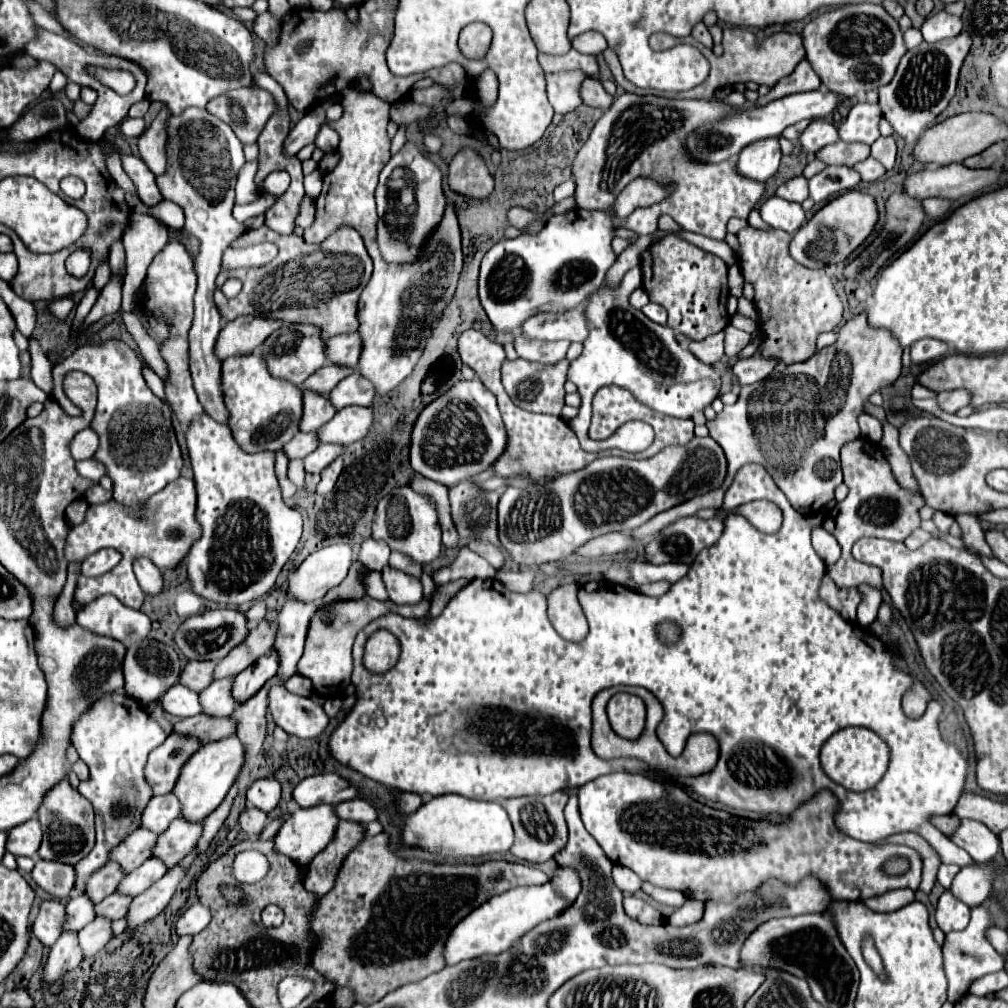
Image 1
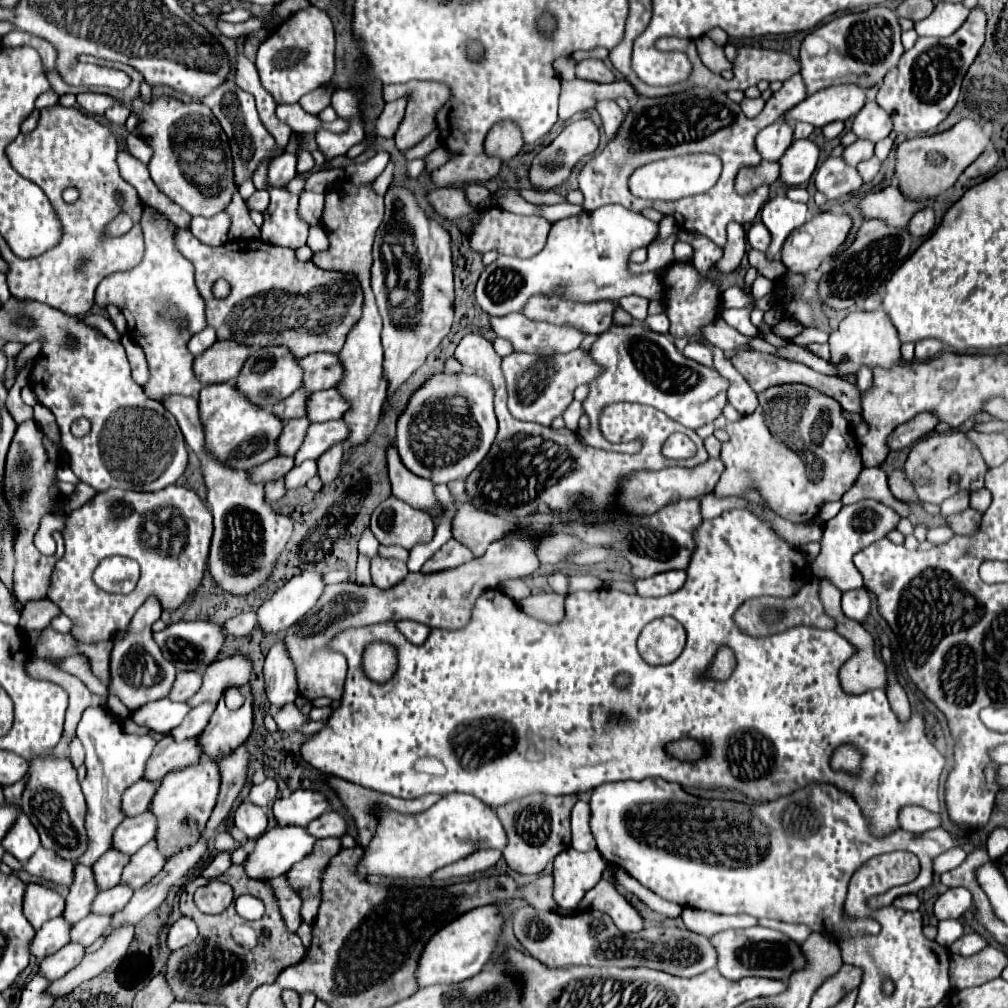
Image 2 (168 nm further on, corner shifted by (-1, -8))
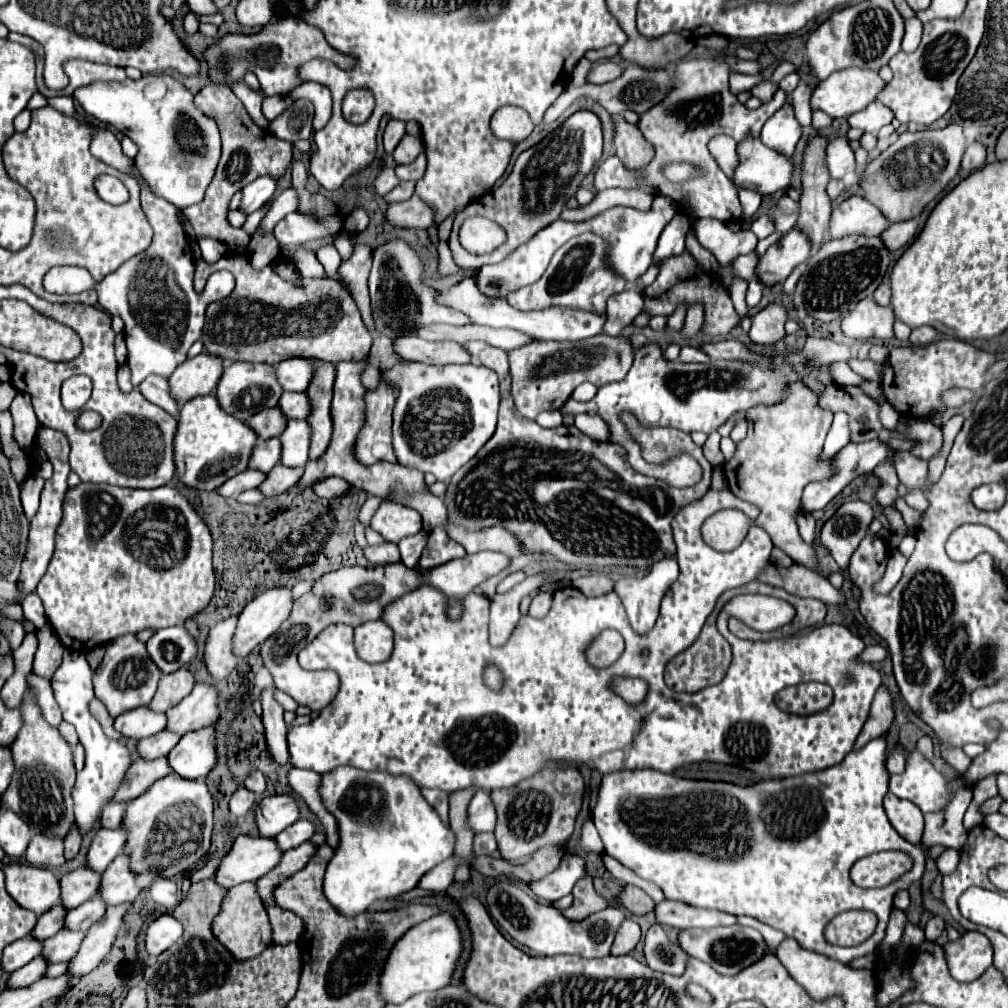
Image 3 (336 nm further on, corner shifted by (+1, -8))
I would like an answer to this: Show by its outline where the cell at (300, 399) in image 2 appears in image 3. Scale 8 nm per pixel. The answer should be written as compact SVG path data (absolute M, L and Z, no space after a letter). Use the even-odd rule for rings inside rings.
M277 407L269 409L269 411L259 411L257 415L253 415L253 419L247 421L249 427L253 427L257 439L271 439L271 437L279 437L281 431L285 429L285 415L281 415L281 411Z

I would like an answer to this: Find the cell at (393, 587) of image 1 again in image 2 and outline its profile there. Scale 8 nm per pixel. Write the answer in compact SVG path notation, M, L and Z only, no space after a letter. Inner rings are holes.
M373 559L371 561L371 577L373 585L379 589L391 589L401 583L409 575L407 565L395 559Z

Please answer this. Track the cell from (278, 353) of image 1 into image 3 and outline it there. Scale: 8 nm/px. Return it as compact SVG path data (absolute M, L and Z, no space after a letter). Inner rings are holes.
M231 363L231 365L227 365L223 369L221 381L217 383L217 389L215 389L217 403L221 403L221 409L227 415L233 415L239 421L253 417L257 411L275 407L277 399L281 397L283 391L273 375L273 371L275 371L275 367L269 367L263 363Z

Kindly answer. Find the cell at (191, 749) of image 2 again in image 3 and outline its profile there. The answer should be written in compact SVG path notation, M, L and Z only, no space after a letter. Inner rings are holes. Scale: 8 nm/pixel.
M135 759L133 765L129 767L125 779L121 781L121 787L117 789L115 797L111 801L117 803L127 803L135 797L139 797L141 793L145 793L155 781L159 781L161 777L169 775L169 765L167 759L155 759L155 761L143 761L143 759Z

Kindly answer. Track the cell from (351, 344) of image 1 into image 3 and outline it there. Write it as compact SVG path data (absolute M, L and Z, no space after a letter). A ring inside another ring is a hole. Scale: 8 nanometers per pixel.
M285 359L275 369L277 381L283 391L305 391L309 387L309 377L313 377L313 365L309 359Z

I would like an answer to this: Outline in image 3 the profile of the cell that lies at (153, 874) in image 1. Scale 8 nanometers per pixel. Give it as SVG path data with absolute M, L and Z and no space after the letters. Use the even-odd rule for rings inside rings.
M91 899L87 903L83 903L81 907L69 911L65 915L63 921L63 929L75 929L75 931L87 931L97 919L101 919L101 915L105 913L105 903L101 903L101 899Z

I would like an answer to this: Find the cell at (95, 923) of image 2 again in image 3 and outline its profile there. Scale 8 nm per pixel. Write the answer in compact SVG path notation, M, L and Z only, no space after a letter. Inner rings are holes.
M59 931L57 935L45 939L41 957L47 959L47 963L63 963L69 961L75 953L77 947L81 945L83 933L81 931Z

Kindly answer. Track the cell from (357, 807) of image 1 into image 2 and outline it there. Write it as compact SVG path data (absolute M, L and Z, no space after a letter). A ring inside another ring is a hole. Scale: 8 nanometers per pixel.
M327 811L323 817L311 821L307 825L307 831L311 831L311 835L315 835L317 839L323 839L323 837L343 837L347 833L347 821L339 813Z

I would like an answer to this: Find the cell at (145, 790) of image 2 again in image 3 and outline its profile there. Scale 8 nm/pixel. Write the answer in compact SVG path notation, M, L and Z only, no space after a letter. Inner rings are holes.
M107 803L103 807L103 815L101 815L101 827L103 829L119 829L123 813L125 813L127 803Z

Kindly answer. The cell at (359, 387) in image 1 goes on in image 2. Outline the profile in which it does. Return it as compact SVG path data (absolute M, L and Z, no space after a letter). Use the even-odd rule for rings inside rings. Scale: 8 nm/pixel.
M327 389L319 393L311 393L311 403L307 405L307 417L315 421L331 421L341 419L345 411L349 411L351 403L339 393L339 389Z

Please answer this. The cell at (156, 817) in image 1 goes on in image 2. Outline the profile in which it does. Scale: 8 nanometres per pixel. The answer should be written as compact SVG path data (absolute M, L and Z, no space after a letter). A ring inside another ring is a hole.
M147 811L143 815L127 817L119 825L119 831L115 831L113 847L123 853L133 855L151 839L155 839L155 835L157 835L157 817L151 811Z

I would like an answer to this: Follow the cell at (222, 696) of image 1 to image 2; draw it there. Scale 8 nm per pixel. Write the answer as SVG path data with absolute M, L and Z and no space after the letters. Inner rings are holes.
M201 703L197 707L193 707L187 715L187 719L175 727L171 731L171 735L175 735L175 739L189 739L189 737L197 737L209 723L213 711L215 711L215 703Z

